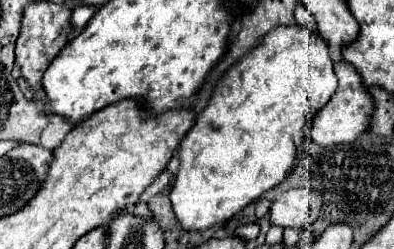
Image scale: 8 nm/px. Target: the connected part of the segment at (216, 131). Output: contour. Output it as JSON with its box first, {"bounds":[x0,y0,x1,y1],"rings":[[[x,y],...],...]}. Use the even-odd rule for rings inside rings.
{"bounds":[171,23,337,231],"rings":[[[299,23],[297,25],[281,25],[281,27],[271,29],[259,41],[257,47],[253,47],[245,57],[241,57],[233,67],[227,69],[227,73],[217,83],[207,107],[199,113],[199,117],[195,119],[195,125],[191,127],[191,131],[185,135],[185,139],[181,143],[181,149],[177,153],[179,155],[179,171],[175,175],[175,185],[173,185],[173,191],[171,191],[171,203],[173,203],[173,211],[175,211],[175,217],[177,217],[179,225],[189,229],[189,231],[203,231],[203,229],[207,229],[215,223],[231,219],[243,207],[247,207],[249,203],[259,199],[265,191],[279,185],[289,175],[289,171],[293,169],[297,155],[301,155],[305,151],[305,145],[303,145],[305,143],[305,125],[309,123],[311,115],[315,115],[315,111],[319,111],[333,97],[335,89],[337,89],[337,77],[333,73],[333,61],[329,57],[329,45],[317,31],[311,31],[311,29],[307,29]]]}

